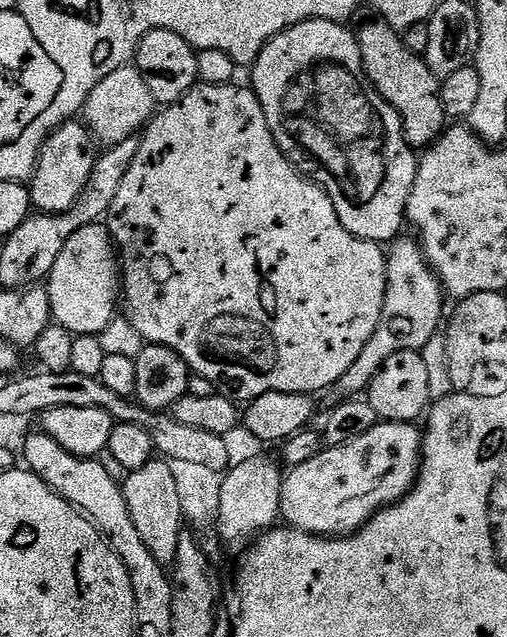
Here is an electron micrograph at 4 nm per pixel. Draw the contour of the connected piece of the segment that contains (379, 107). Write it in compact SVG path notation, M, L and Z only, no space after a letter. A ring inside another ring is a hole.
M315 17L284 29L278 37L265 42L263 51L252 62L251 88L263 107L263 115L267 115L278 147L304 176L325 190L343 227L364 241L389 243L402 232L401 224L406 224L419 157L405 141L400 115L380 97L365 74L356 36L345 28L344 24Z

